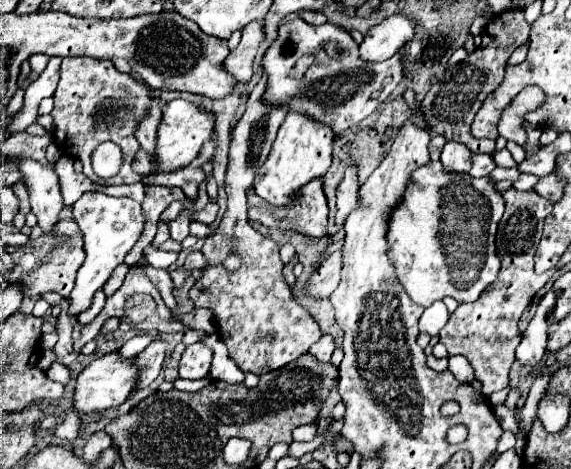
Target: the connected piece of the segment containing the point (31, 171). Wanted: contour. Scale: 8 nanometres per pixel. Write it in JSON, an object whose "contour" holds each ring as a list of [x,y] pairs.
{"contour":[[[22,159],[18,163],[22,183],[28,189],[32,213],[38,217],[38,225],[44,233],[54,231],[58,223],[58,213],[62,211],[62,193],[58,185],[58,175],[52,167],[42,167],[32,159]]]}

